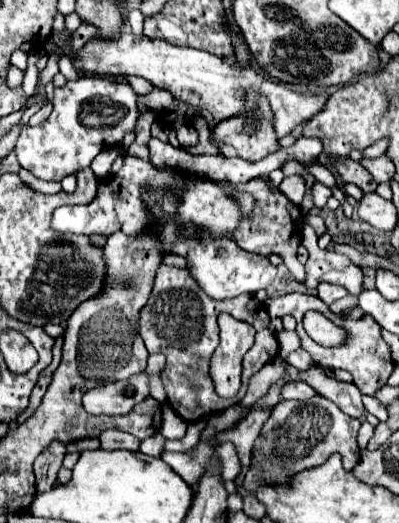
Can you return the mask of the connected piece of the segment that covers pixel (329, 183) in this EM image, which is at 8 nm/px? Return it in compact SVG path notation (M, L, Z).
M315 163L310 166L302 165L302 167L305 170L307 170L310 174L315 176L315 180L317 182L320 182L329 188L338 186L332 173L325 166L321 165L320 163Z

